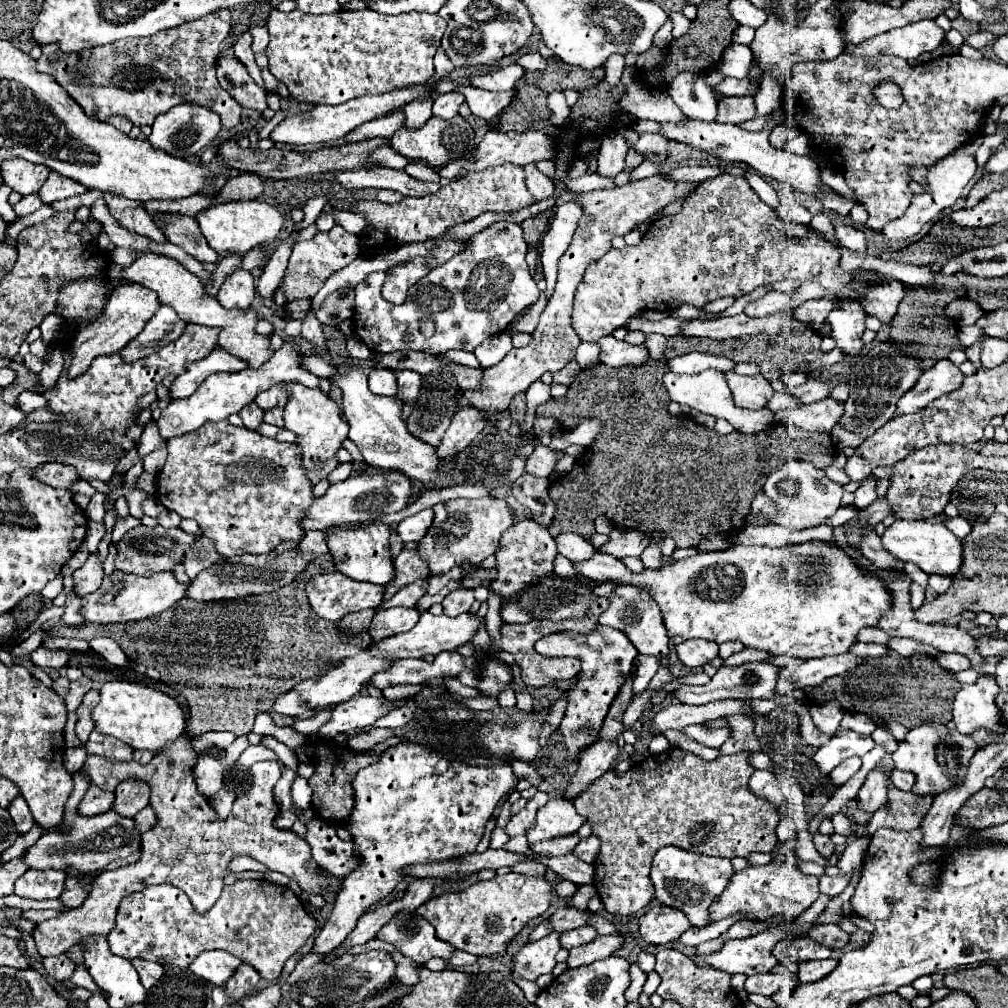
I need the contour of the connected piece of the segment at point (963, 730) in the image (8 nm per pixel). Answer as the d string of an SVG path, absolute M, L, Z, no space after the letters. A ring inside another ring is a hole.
M980 676L976 684L962 686L954 698L954 718L956 730L960 734L972 734L978 728L992 732L1004 732L1002 712L996 706L998 684L994 676Z

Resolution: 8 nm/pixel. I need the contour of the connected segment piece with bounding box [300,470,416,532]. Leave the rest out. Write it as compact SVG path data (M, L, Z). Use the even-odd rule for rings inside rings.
M378 472L374 476L350 476L344 482L332 484L326 494L318 500L314 500L310 504L310 508L304 512L304 516L300 518L302 530L310 532L310 530L326 530L332 528L336 524L344 524L344 522L364 522L364 520L372 520L380 514L392 514L392 512L400 512L410 496L416 492L416 486L412 486L410 478L404 476L402 472Z

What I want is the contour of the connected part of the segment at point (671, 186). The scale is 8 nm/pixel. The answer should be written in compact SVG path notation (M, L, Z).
M656 174L632 184L626 184L622 188L610 188L610 190L594 190L588 194L578 194L574 200L582 202L584 206L584 216L574 232L574 238L570 242L570 248L564 252L564 256L558 262L558 280L556 280L556 290L552 298L548 300L544 312L540 314L540 322L534 330L534 338L528 346L524 348L512 348L504 360L496 366L490 366L482 374L482 384L476 390L462 390L458 396L458 408L472 406L484 414L484 420L492 420L496 414L504 412L512 400L514 394L526 392L532 382L540 380L544 372L558 372L562 370L570 360L574 360L576 348L582 342L578 334L572 328L570 316L572 316L572 300L578 284L582 282L586 266L604 256L612 248L610 240L614 236L624 236L626 232L634 230L640 222L652 220L654 212L666 208L672 202L686 200L692 192L696 192L698 184L696 182L674 182L666 178L664 174Z

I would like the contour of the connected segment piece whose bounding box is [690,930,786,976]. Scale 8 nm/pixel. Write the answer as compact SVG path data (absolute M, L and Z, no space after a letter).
M760 932L750 938L728 940L714 954L692 954L690 958L700 968L716 968L728 974L762 974L770 972L776 964L772 956L772 948L778 940L782 940L782 932Z

